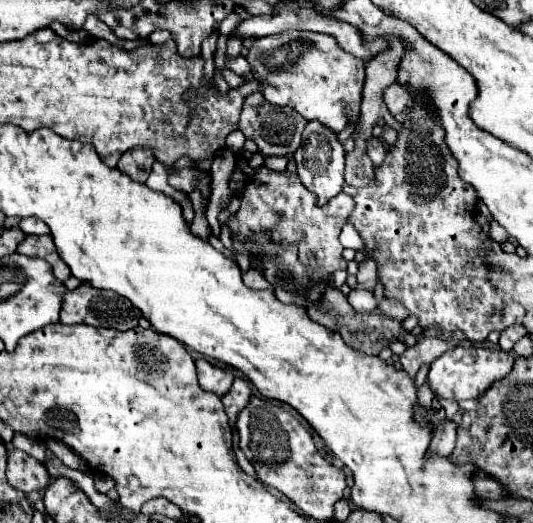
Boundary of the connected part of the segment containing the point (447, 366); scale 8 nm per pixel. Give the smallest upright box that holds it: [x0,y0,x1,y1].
[428,346,515,402]

